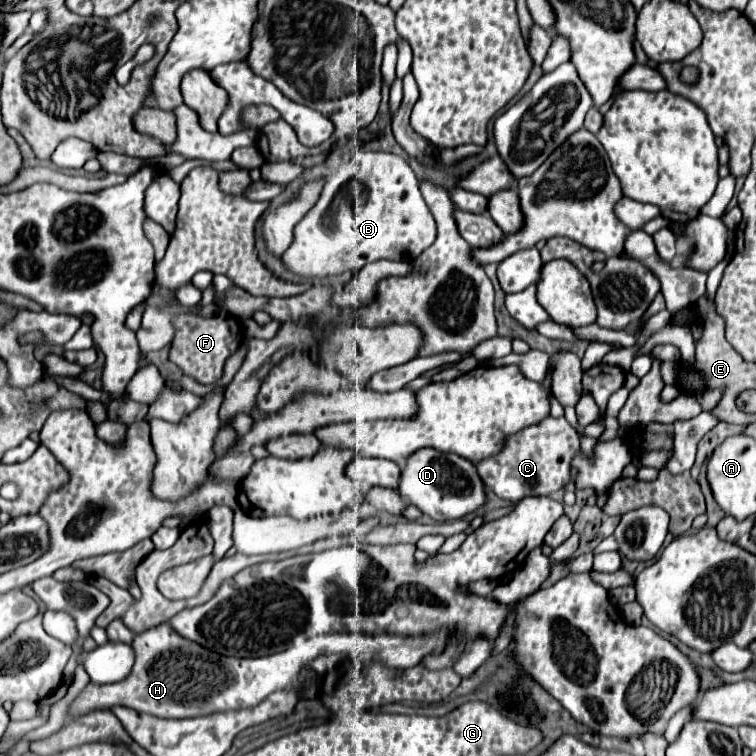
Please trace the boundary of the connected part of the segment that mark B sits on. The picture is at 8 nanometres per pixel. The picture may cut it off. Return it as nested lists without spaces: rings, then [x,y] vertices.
[[[356,152],[348,164],[342,164],[326,180],[318,202],[296,224],[294,232],[294,242],[282,254],[282,260],[292,272],[308,278],[342,274],[348,270],[358,272],[364,264],[380,258],[410,262],[436,240],[436,224],[422,200],[420,182],[406,160],[388,152]]]

